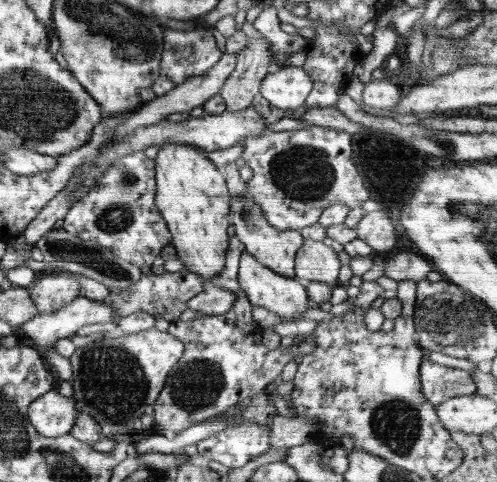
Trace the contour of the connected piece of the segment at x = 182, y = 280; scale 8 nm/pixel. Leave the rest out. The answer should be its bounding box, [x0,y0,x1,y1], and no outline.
[109,270,206,323]

